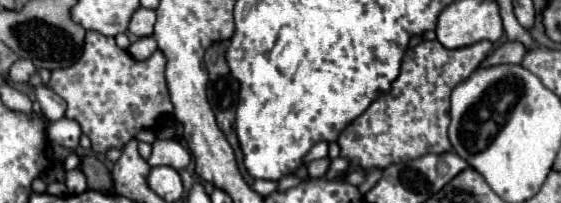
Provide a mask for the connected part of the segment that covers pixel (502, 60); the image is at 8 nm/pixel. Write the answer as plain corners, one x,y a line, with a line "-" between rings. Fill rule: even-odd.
505,42
501,44
491,56
487,56
481,64
481,68
497,66
497,64
521,64
527,48
521,42

